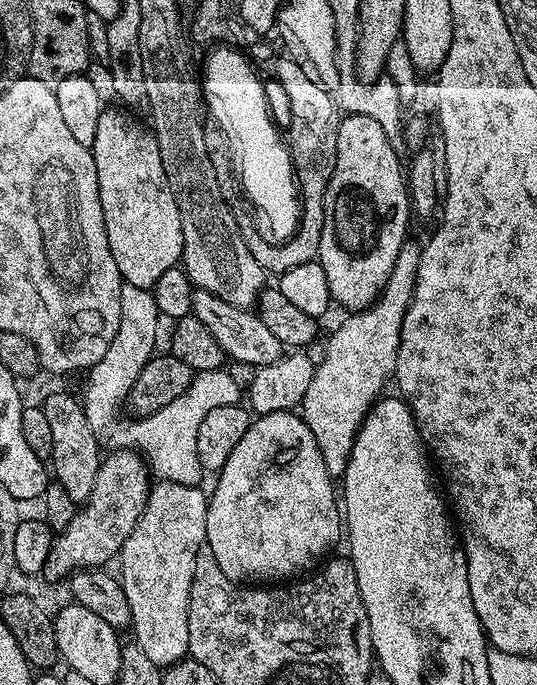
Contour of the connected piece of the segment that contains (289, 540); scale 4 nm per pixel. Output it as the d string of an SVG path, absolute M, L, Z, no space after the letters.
M295 411L272 412L257 415L249 423L246 434L242 434L238 446L230 450L230 458L226 458L226 466L215 477L216 489L208 496L206 510L206 546L218 561L218 567L226 578L237 582L284 582L287 576L299 577L309 570L315 569L329 555L328 551L336 544L336 539L342 536L342 508L338 503L338 488L334 485L334 477L326 470L326 462L322 462L322 450L318 450L318 442L314 442L314 434L310 434L310 426L306 426L303 416Z

